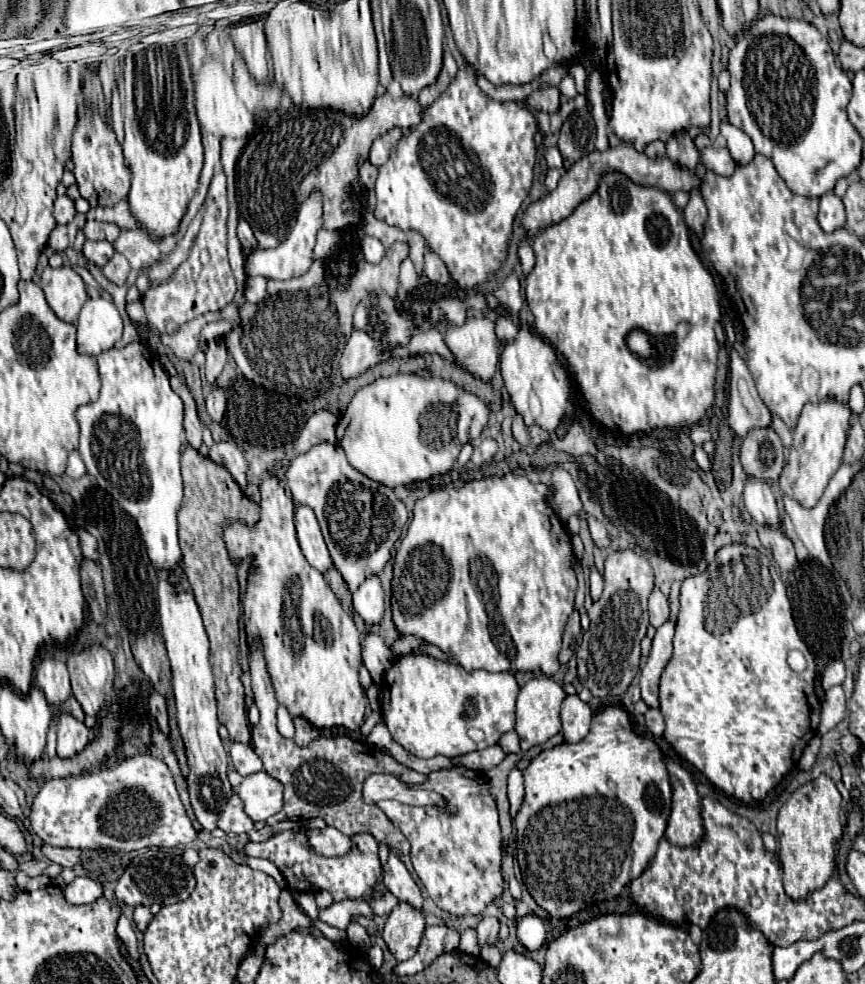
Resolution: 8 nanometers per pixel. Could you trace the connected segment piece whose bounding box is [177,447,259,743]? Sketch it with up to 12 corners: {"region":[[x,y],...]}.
{"region":[[197,449],[181,455],[185,571],[211,639],[219,723],[249,743],[239,565],[225,527],[259,505]]}

